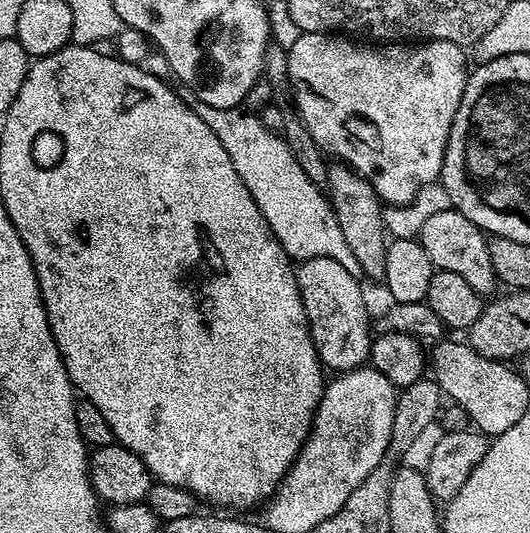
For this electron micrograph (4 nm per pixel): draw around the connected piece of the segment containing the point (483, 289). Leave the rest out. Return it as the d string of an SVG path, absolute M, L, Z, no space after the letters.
M451 208L438 212L436 216L430 216L426 226L421 230L420 241L424 252L428 252L428 260L432 260L435 270L456 272L456 276L464 276L464 280L472 284L477 294L483 296L493 295L493 290L499 289L500 283L492 268L492 256L488 256L487 235L459 210Z

